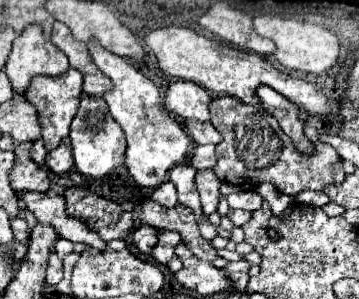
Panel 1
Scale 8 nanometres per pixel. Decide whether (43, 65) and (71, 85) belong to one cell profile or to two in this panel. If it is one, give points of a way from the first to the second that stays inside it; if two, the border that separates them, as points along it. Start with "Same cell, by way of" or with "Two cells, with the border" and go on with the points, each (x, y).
Two cells, with the border (25, 95), (29, 91), (30, 84), (33, 83), (34, 78), (50, 77), (61, 79), (61, 77), (67, 76), (68, 70), (71, 67)

